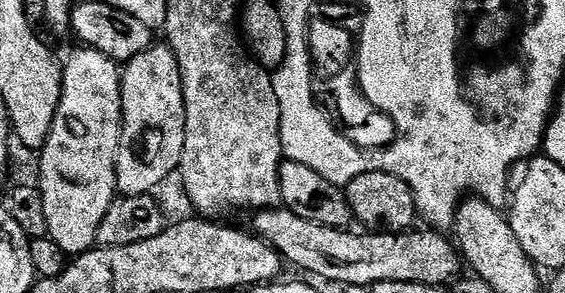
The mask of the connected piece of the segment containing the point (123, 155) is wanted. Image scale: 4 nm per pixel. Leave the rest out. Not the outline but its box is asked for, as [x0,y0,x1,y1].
[117,44,185,196]

